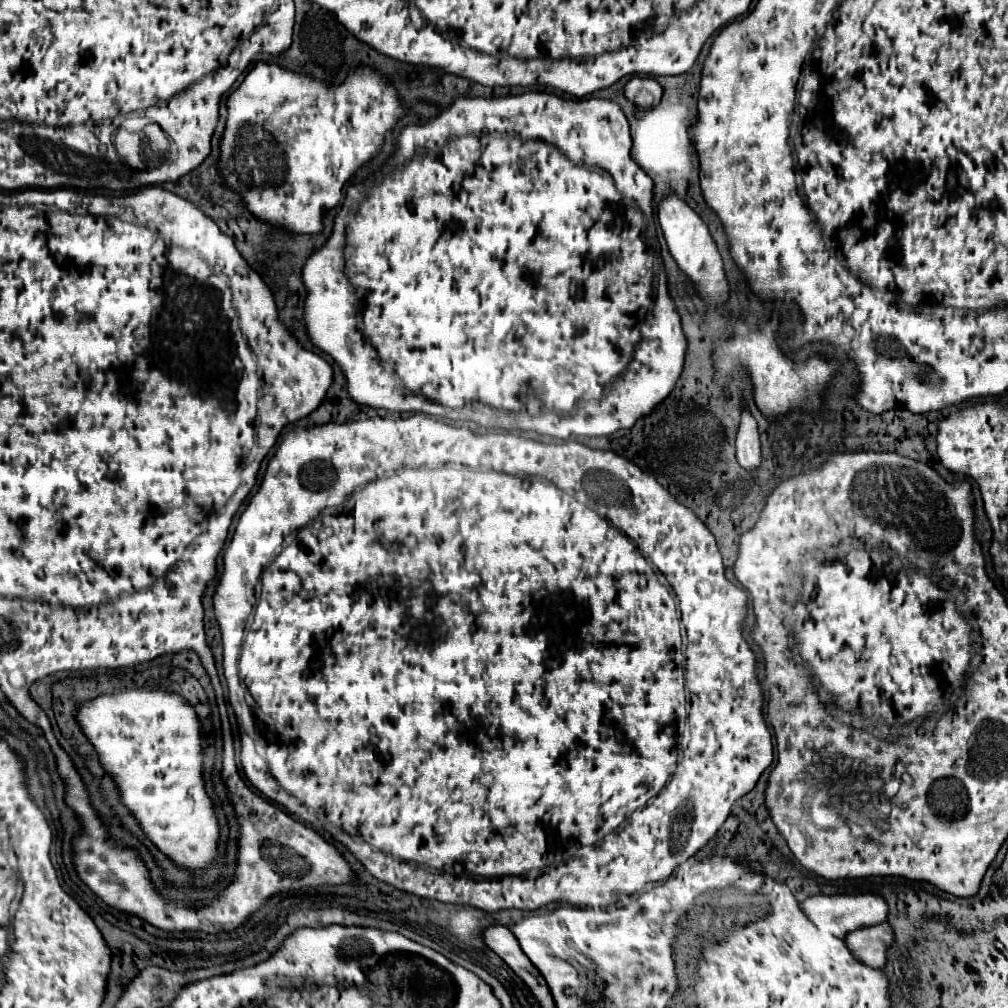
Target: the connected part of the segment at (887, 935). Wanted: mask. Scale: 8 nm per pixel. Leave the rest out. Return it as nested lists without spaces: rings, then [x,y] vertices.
[[[874,924],[870,928],[858,928],[846,936],[848,948],[866,966],[882,968],[888,958],[888,948],[894,942],[894,930],[890,924]]]

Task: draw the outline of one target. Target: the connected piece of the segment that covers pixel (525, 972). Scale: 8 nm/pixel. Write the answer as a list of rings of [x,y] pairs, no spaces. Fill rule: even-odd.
[[[490,926],[482,932],[482,940],[484,944],[494,951],[510,968],[516,976],[520,976],[526,986],[530,988],[532,996],[538,1000],[552,1000],[550,990],[546,986],[546,982],[542,980],[540,972],[530,964],[530,960],[522,954],[522,948],[518,944],[515,936],[510,934],[508,928],[504,926]]]

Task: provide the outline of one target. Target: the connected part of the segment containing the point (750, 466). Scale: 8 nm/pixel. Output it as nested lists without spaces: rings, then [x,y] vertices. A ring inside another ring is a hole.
[[[750,412],[742,414],[742,422],[740,422],[738,438],[736,438],[736,460],[748,472],[756,472],[760,468],[762,456],[760,456],[758,428]]]

